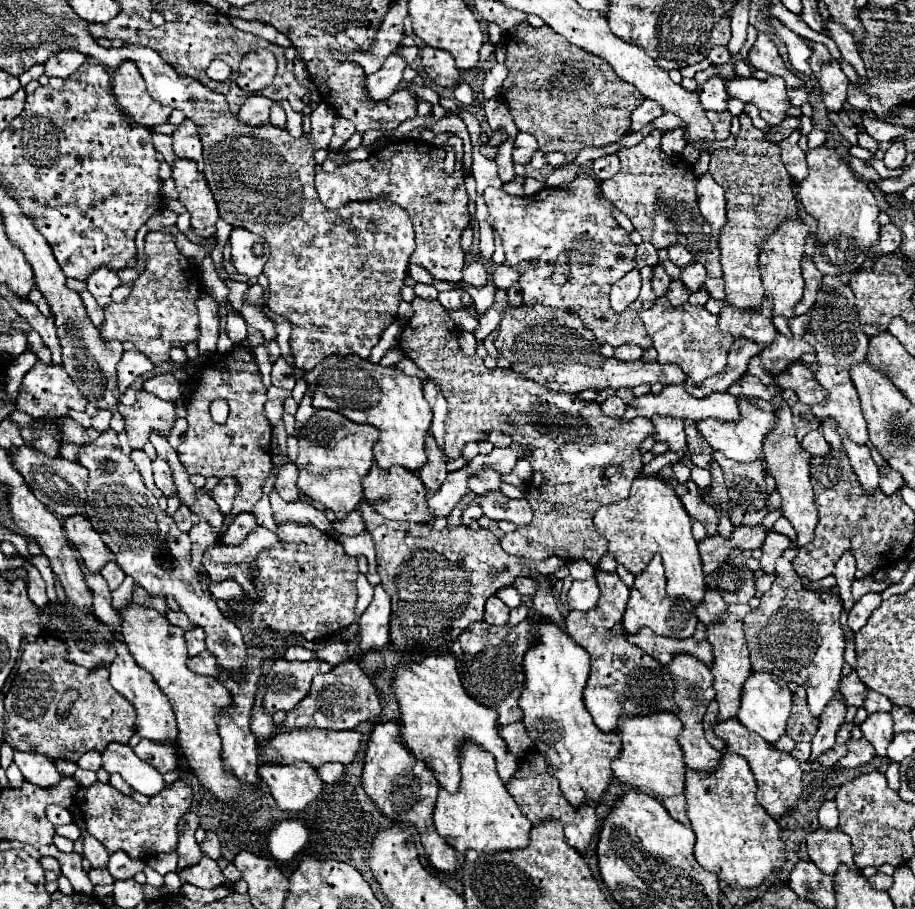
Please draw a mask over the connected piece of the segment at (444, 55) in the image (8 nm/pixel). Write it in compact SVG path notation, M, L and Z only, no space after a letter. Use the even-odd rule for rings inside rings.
M426 45L422 49L422 65L428 77L440 87L456 87L460 83L460 71L454 63L454 57L444 49Z

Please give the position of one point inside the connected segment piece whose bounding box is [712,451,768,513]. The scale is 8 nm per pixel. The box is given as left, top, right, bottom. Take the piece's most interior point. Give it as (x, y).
(746, 485)

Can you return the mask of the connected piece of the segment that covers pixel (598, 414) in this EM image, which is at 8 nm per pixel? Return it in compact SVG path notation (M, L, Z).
M416 297L412 301L414 315L406 323L398 347L404 351L408 359L412 359L434 383L440 385L442 395L448 401L448 417L446 417L446 439L444 453L450 459L458 459L462 449L470 441L488 439L490 431L498 429L512 435L512 441L524 447L526 459L532 465L532 479L528 483L528 503L532 507L534 519L528 525L520 525L514 533L506 533L500 539L500 547L516 557L528 557L534 561L546 559L550 555L560 555L566 561L570 559L586 559L594 567L600 557L606 553L606 541L600 533L592 529L592 511L602 505L622 501L630 495L630 487L634 479L642 471L640 459L640 441L652 435L652 423L646 417L636 417L630 421L622 421L616 417L608 417L602 413L598 401L584 401L576 395L566 395L560 391L546 389L536 381L526 379L522 373L514 369L496 367L494 371L484 365L478 355L464 355L458 347L460 329L448 315L448 311L440 305L440 301L424 301Z

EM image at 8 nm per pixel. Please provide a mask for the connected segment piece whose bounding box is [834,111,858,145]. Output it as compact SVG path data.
M842 111L842 113L838 113L834 119L836 119L836 127L838 127L840 135L842 135L850 145L856 145L856 141L858 141L858 127L850 121L848 113Z

